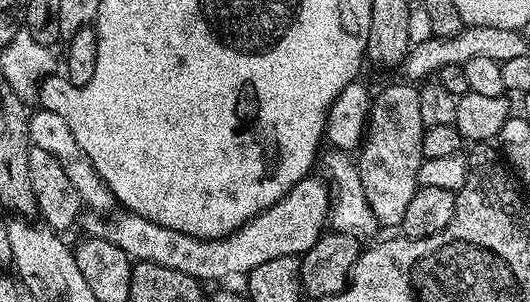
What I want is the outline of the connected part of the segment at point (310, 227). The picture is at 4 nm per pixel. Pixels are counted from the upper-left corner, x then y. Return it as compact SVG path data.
M315 177L301 179L287 195L277 200L277 204L265 208L241 229L223 238L194 238L130 212L116 213L111 216L116 218L108 222L103 219L106 217L91 212L82 222L88 235L117 244L132 260L163 264L165 268L185 272L185 276L193 276L204 283L215 282L226 274L246 276L253 268L257 268L257 264L265 264L265 260L277 260L277 256L302 256L317 244L329 222L332 189L322 177Z

